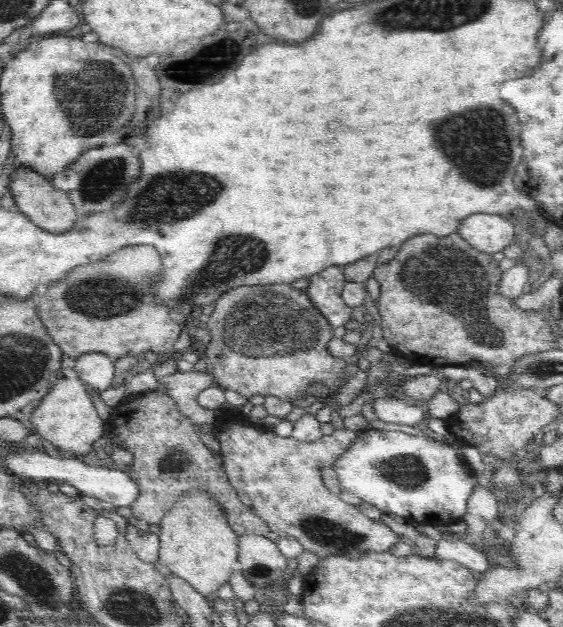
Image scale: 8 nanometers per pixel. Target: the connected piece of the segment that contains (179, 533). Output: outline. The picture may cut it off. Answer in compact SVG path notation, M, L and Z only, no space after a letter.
M189 489L171 509L160 524L159 559L155 565L167 574L173 574L186 580L195 592L207 596L215 593L230 582L233 573L239 569L238 563L238 537L223 514L220 505L208 495L204 489Z

